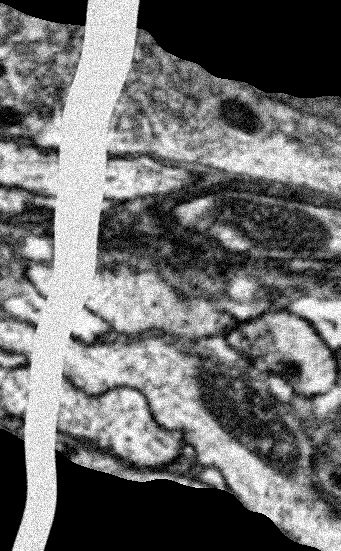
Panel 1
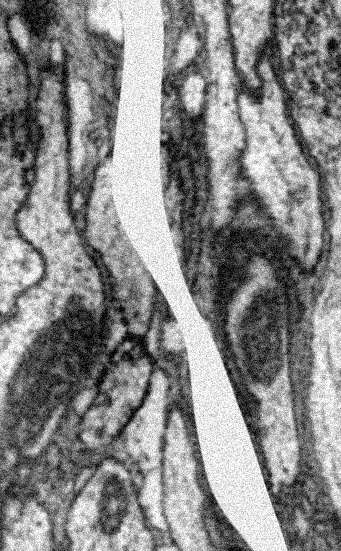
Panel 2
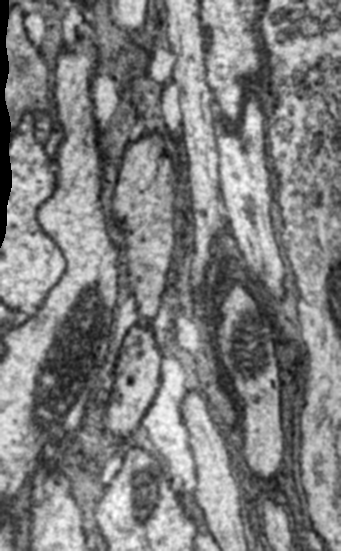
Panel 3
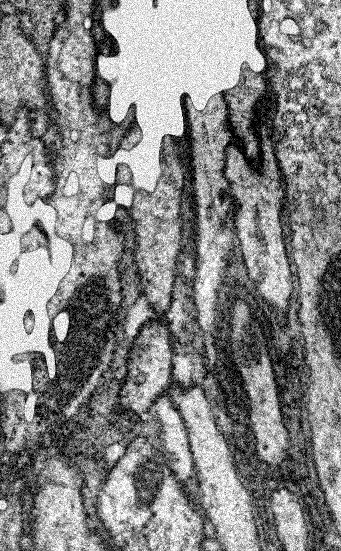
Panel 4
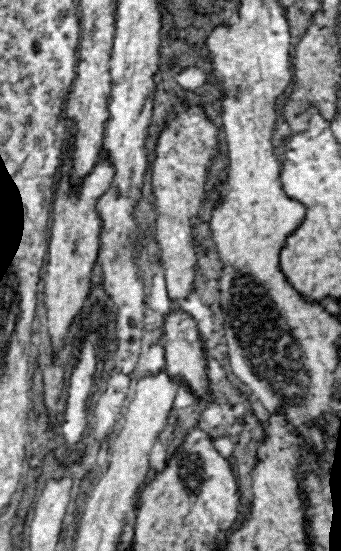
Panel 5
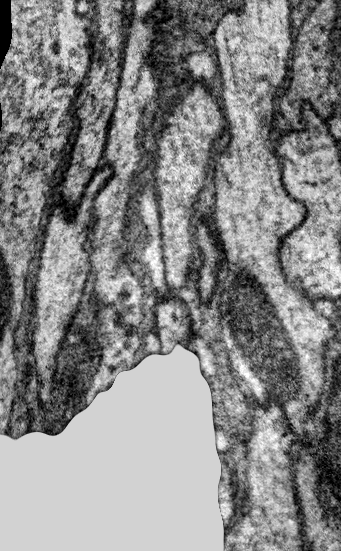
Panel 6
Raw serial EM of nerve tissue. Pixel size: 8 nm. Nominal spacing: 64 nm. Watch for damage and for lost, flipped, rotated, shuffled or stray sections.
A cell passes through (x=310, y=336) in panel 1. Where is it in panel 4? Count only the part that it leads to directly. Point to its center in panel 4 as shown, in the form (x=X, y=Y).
(x=150, y=369)

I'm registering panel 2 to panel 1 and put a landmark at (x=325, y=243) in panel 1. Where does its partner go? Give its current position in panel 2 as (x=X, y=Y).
(x=256, y=386)

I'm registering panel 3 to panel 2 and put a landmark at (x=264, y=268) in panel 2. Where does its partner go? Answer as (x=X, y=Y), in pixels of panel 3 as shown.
(x=235, y=268)

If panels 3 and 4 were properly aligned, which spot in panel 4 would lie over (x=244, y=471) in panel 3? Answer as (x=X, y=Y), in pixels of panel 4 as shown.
(x=250, y=473)

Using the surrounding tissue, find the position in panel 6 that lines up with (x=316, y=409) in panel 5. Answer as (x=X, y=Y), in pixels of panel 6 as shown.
(x=313, y=417)

